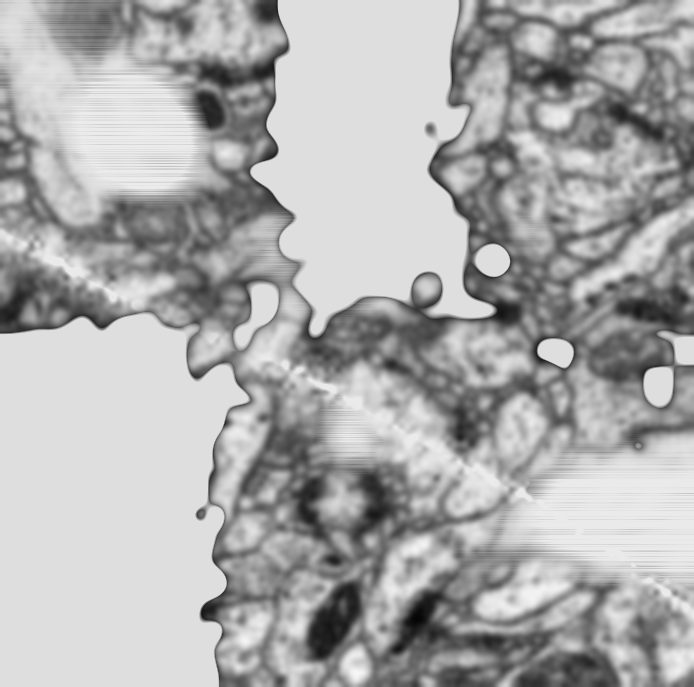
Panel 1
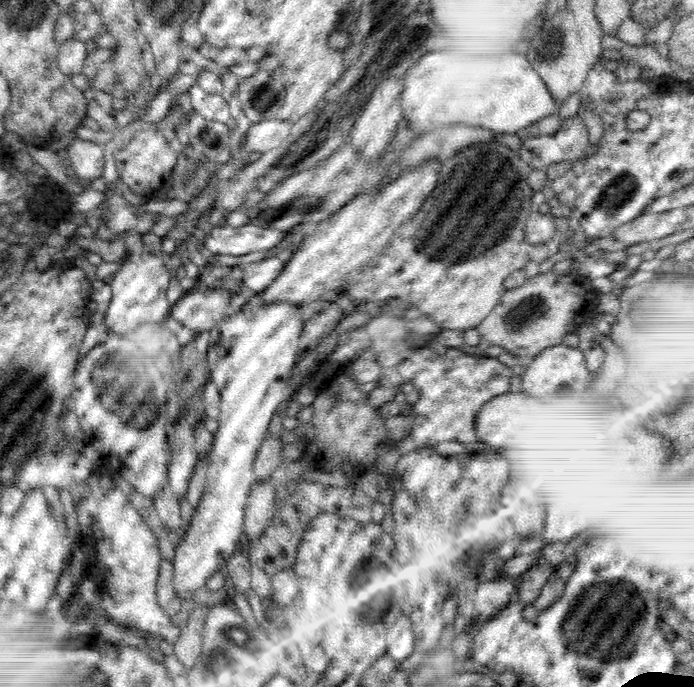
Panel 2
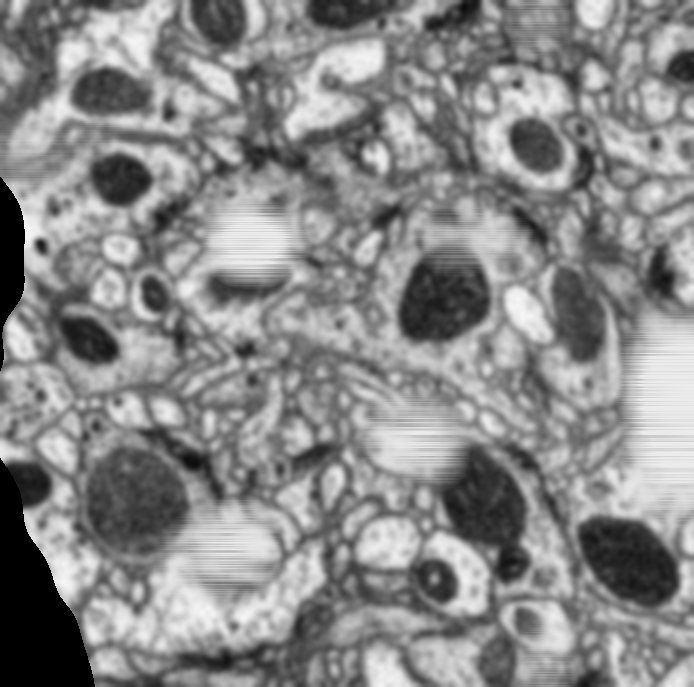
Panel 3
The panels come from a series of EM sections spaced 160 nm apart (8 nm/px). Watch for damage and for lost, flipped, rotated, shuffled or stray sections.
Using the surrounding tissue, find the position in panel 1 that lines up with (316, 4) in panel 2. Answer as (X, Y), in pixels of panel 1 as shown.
(246, 30)

